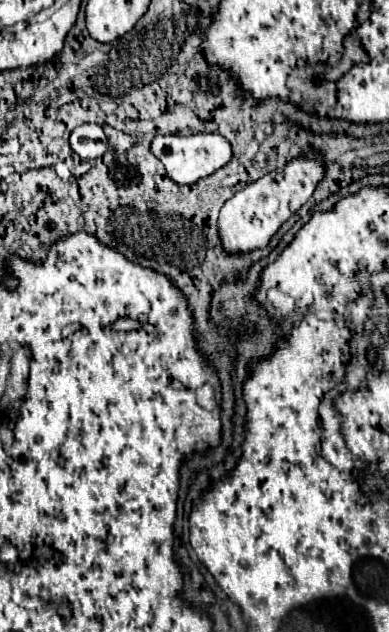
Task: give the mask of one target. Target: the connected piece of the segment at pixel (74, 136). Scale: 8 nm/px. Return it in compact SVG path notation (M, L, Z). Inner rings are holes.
M82 124L73 130L69 138L73 152L82 160L94 160L104 156L108 150L108 140L98 124Z

